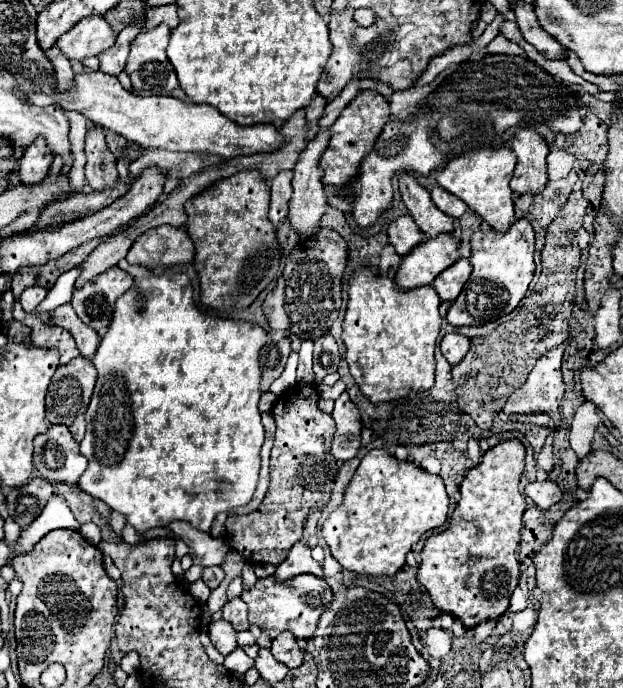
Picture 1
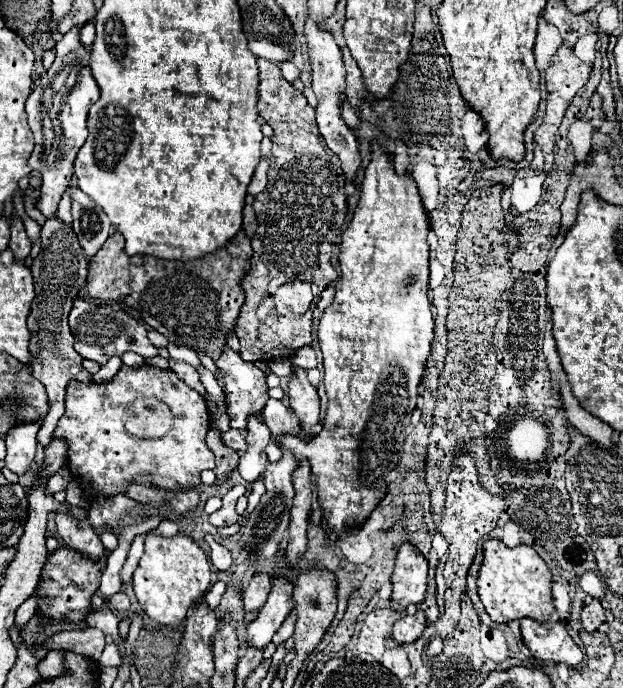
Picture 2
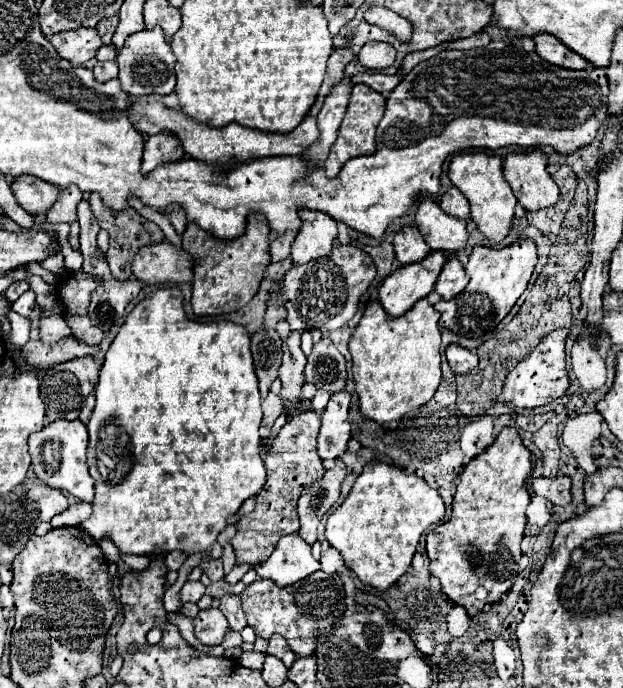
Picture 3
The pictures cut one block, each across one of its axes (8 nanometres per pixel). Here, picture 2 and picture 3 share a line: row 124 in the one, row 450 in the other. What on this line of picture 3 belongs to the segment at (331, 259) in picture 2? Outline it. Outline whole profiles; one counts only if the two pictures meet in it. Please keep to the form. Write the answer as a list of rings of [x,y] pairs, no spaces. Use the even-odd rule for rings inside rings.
[[[302,412],[288,420],[278,432],[274,446],[264,456],[264,464],[268,470],[268,478],[260,494],[256,496],[254,512],[240,518],[236,524],[236,536],[232,538],[232,546],[236,552],[236,562],[248,562],[252,566],[264,562],[274,552],[278,540],[286,534],[298,532],[298,514],[296,504],[304,488],[314,484],[324,476],[322,458],[316,452],[316,438],[320,430],[320,416],[316,412]]]

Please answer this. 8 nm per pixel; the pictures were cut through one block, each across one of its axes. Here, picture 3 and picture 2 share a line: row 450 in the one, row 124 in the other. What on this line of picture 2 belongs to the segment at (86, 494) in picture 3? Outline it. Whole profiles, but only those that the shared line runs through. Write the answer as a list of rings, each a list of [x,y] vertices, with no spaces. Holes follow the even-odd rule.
[[[78,28],[66,32],[62,40],[56,42],[54,50],[56,50],[54,64],[46,70],[42,84],[38,84],[32,90],[26,102],[28,124],[36,140],[34,152],[28,158],[28,166],[32,170],[38,170],[42,176],[42,190],[36,208],[44,214],[46,220],[56,214],[56,206],[72,176],[74,158],[88,138],[88,130],[86,130],[88,110],[100,98],[98,84],[94,82],[88,68],[88,48],[80,44]]]

